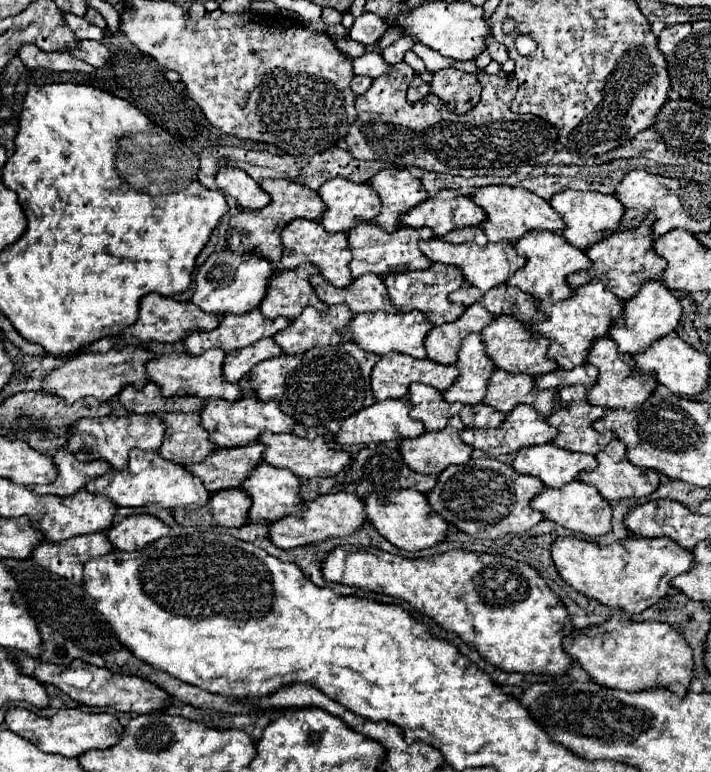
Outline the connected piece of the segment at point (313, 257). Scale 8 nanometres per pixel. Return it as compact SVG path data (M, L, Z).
M296 219L288 223L282 231L282 245L284 245L284 255L282 255L282 267L284 269L296 269L302 263L312 263L320 269L320 273L334 285L334 287L348 287L352 285L352 275L348 269L350 261L350 249L348 249L348 237L346 233L326 233L318 221L308 221L308 219Z

